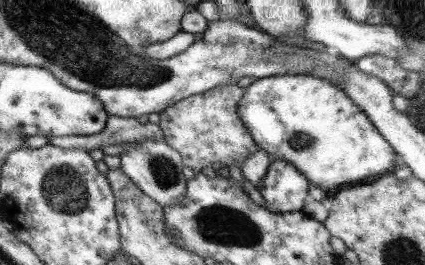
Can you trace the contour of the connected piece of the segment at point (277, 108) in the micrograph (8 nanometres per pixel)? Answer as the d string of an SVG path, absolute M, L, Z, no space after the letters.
M285 74L257 79L245 89L238 113L258 148L267 151L271 160L291 163L326 192L340 184L387 174L395 166L396 152L369 117L344 90L322 78Z

